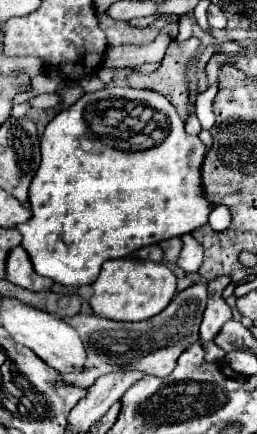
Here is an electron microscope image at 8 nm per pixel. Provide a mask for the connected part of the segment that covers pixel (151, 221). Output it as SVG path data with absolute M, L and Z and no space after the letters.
M107 86L97 92L83 94L71 108L59 112L45 128L41 136L41 166L31 182L29 188L29 202L31 202L31 218L17 230L23 234L23 248L29 252L29 258L33 262L33 268L37 274L47 276L59 284L65 286L83 286L93 284L93 280L99 276L99 270L103 262L113 258L127 258L135 250L159 244L161 240L181 238L185 234L191 234L193 230L205 226L209 222L209 214L213 210L213 202L205 196L203 182L201 182L201 166L203 158L207 154L205 144L199 140L199 136L189 136L183 128L183 120L175 112L175 106L155 90L135 90L135 88L121 88L121 86Z

